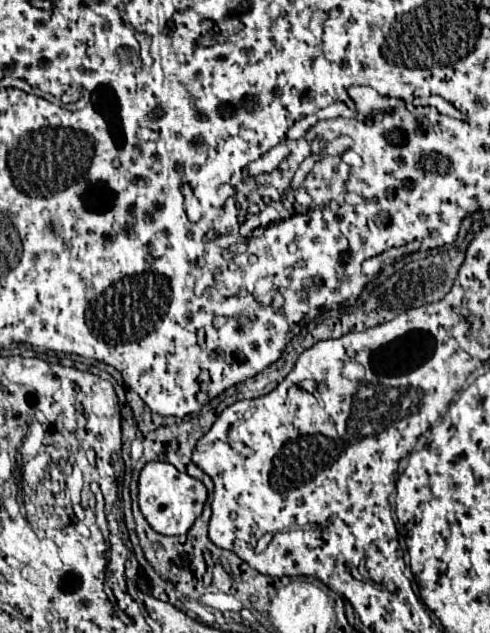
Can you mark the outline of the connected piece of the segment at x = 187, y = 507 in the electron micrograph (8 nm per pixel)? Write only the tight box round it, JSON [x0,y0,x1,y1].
[139,462,207,536]

